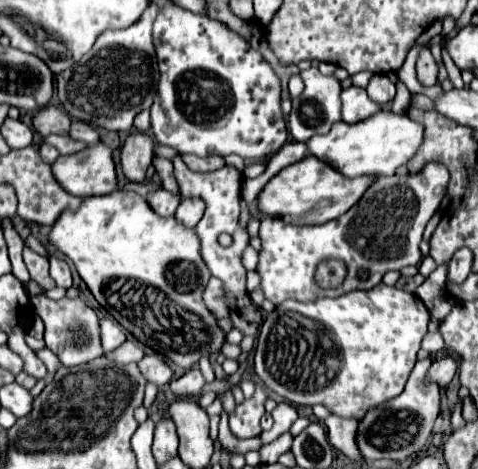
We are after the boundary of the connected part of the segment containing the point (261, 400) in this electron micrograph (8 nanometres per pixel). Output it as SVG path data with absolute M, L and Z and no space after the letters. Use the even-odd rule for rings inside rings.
M255 385L255 395L251 399L243 399L243 403L239 403L235 411L229 415L229 427L233 435L237 435L239 439L247 439L247 437L257 437L261 433L259 421L265 413L267 399L269 395L265 393L265 387Z

